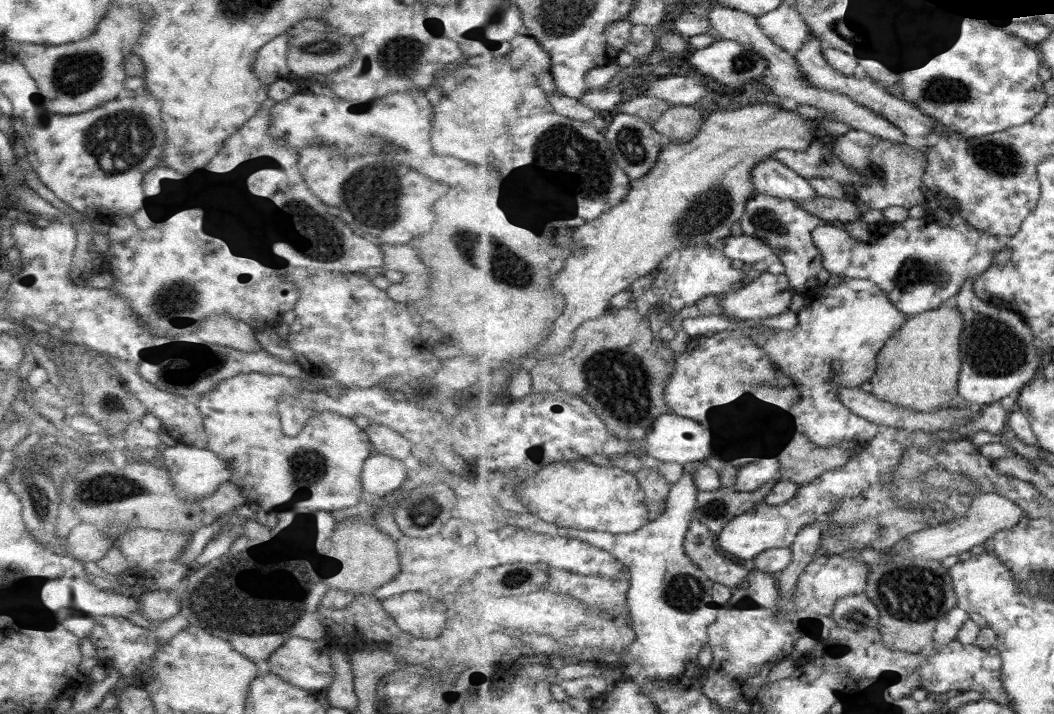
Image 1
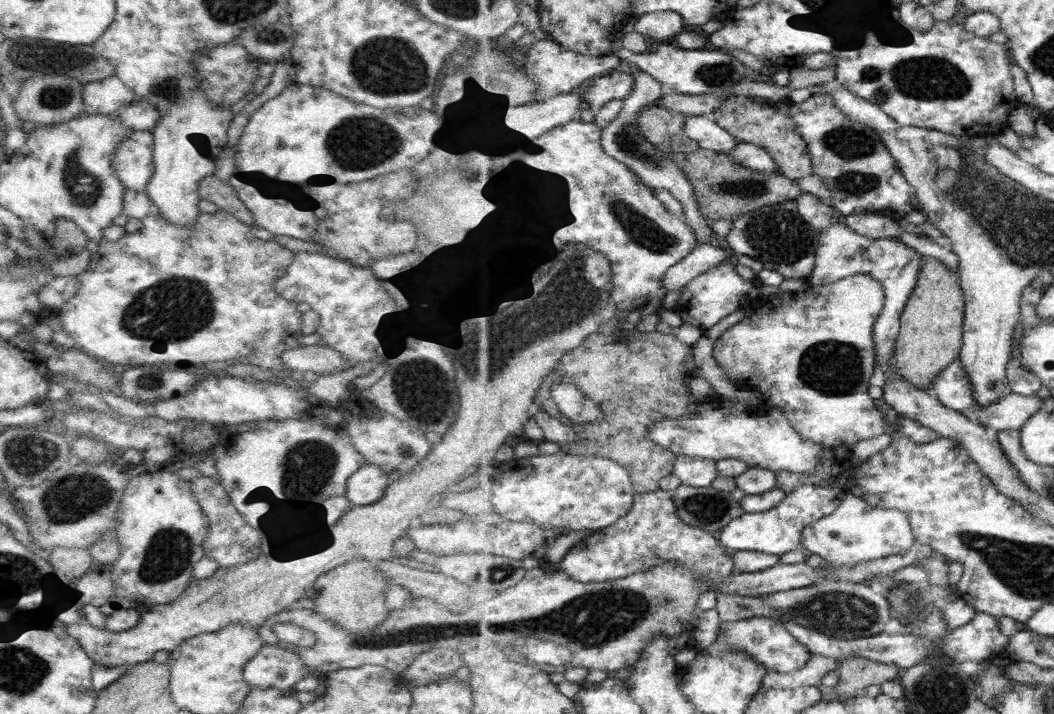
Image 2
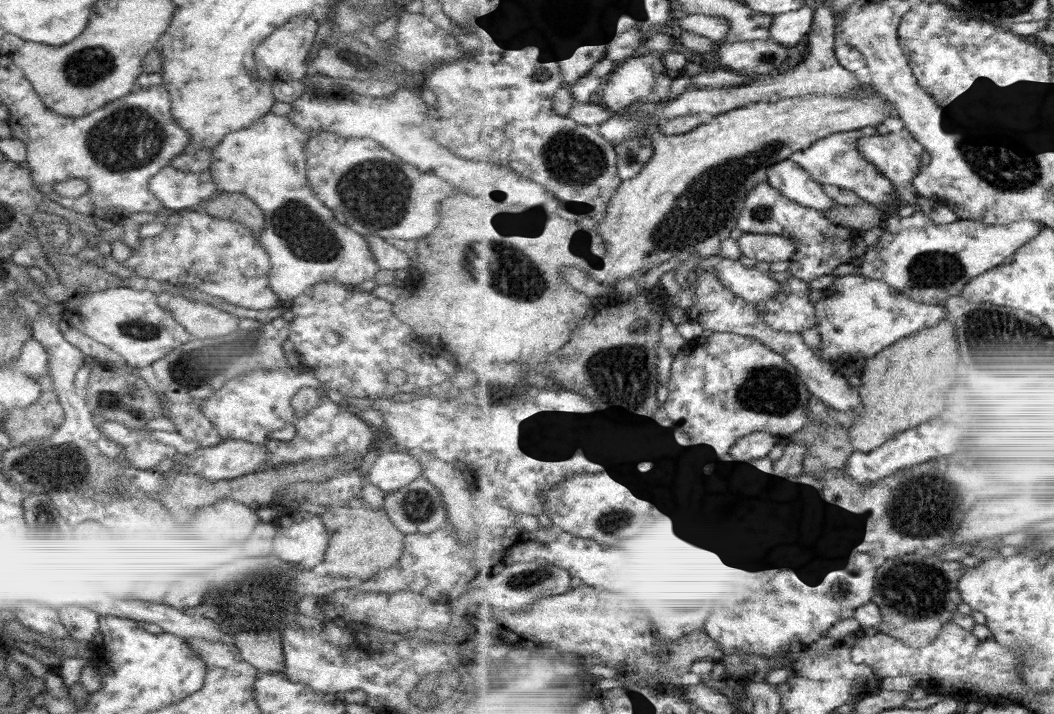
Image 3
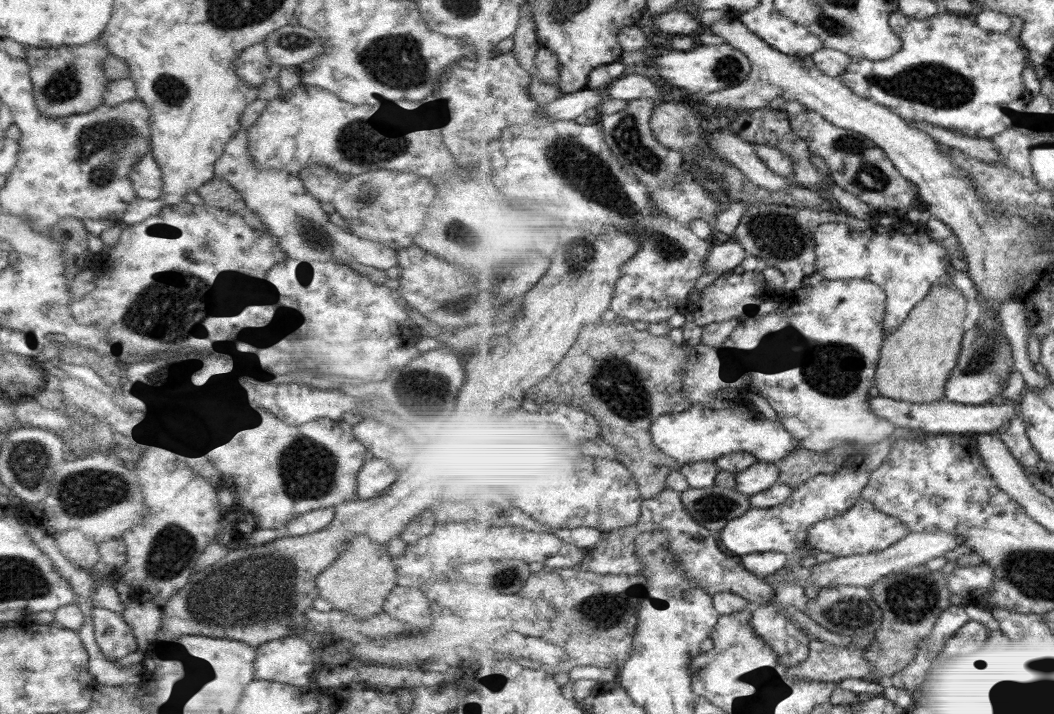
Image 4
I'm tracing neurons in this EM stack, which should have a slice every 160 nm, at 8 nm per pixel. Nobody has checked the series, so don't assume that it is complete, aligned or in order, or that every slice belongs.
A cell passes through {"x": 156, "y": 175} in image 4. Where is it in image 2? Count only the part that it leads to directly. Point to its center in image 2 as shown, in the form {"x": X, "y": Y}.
{"x": 132, "y": 159}

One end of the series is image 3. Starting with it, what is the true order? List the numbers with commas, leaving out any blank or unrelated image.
3, 1, 4, 2

